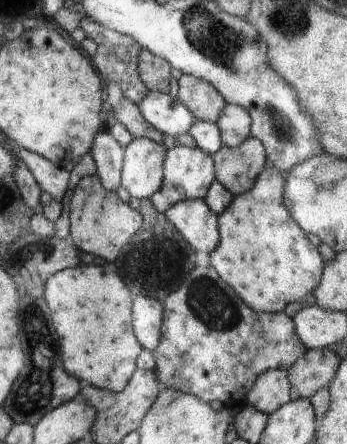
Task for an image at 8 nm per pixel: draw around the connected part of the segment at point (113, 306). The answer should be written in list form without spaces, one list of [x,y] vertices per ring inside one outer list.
[[[79,265],[54,273],[46,281],[46,303],[62,339],[62,359],[70,375],[93,387],[122,392],[134,377],[140,343],[132,333],[130,305],[132,297],[122,279],[98,265]]]

